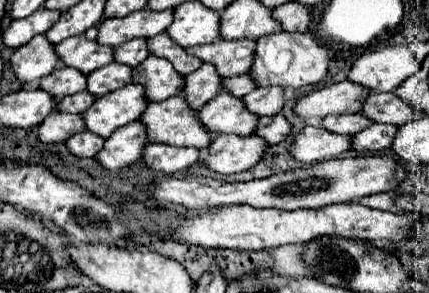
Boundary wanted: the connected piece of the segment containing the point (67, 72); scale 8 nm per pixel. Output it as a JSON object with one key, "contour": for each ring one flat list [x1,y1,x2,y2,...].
{"contour":[[59,65,53,73,41,79,41,89,59,101,65,95,87,89,87,75,81,75,81,71,75,71,73,67]]}

